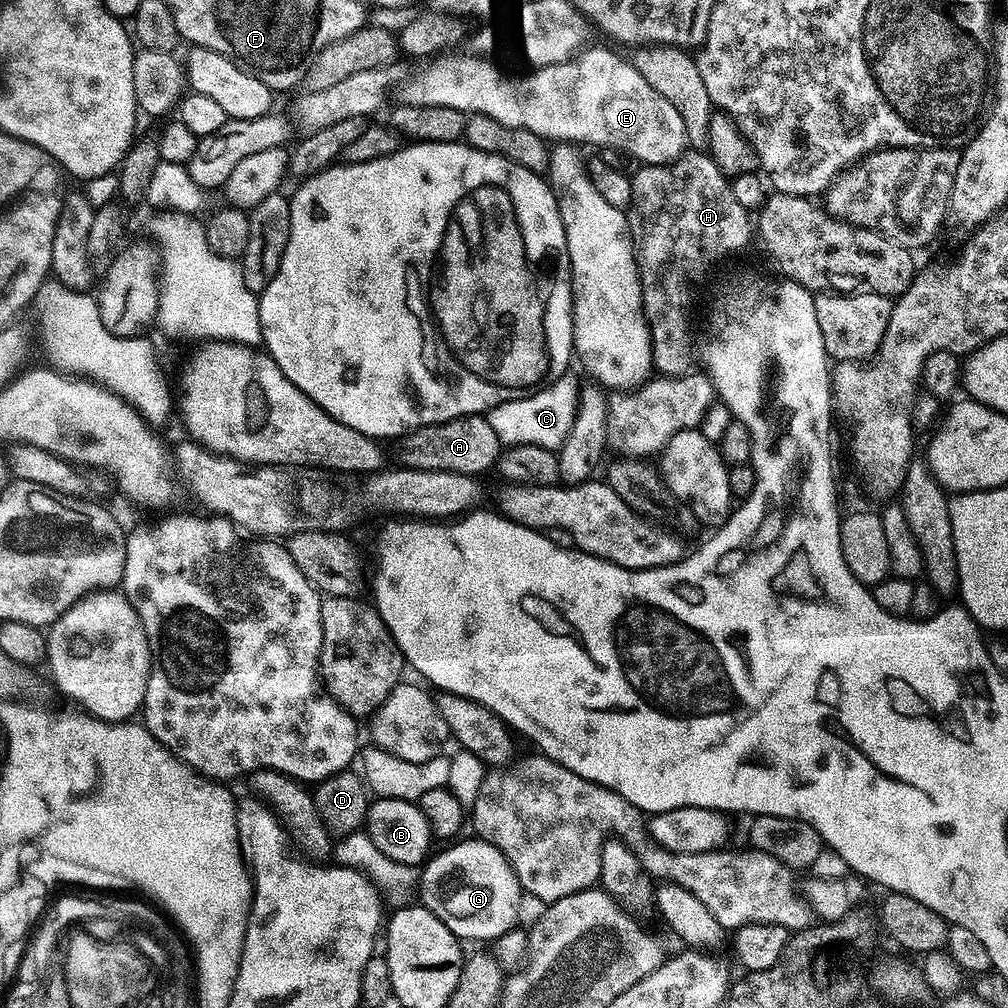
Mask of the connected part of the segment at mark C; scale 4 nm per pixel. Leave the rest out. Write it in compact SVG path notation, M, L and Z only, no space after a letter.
M565 374L535 392L533 396L502 402L486 413L490 430L498 434L501 445L504 446L529 444L558 450L564 445L574 426L576 408L580 405L581 387L581 381L576 381L572 374Z

